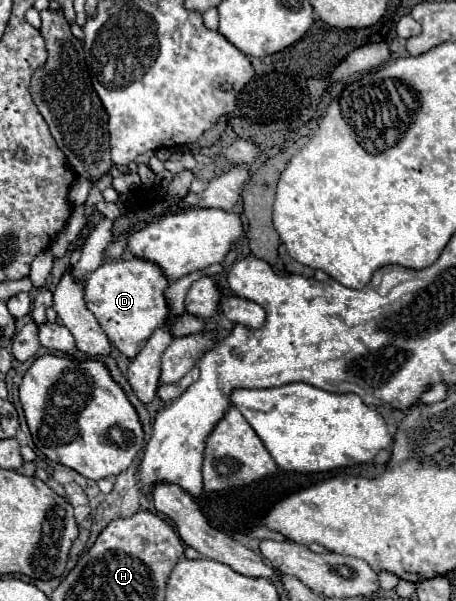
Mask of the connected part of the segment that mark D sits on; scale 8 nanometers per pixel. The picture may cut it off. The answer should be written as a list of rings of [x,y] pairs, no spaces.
[[[141,258],[105,262],[89,278],[85,284],[87,308],[91,308],[101,328],[109,336],[109,340],[125,356],[135,358],[139,350],[145,346],[151,332],[157,326],[161,326],[169,316],[169,310],[163,298],[163,290],[169,284],[169,280],[161,274],[157,264],[145,262]]]

